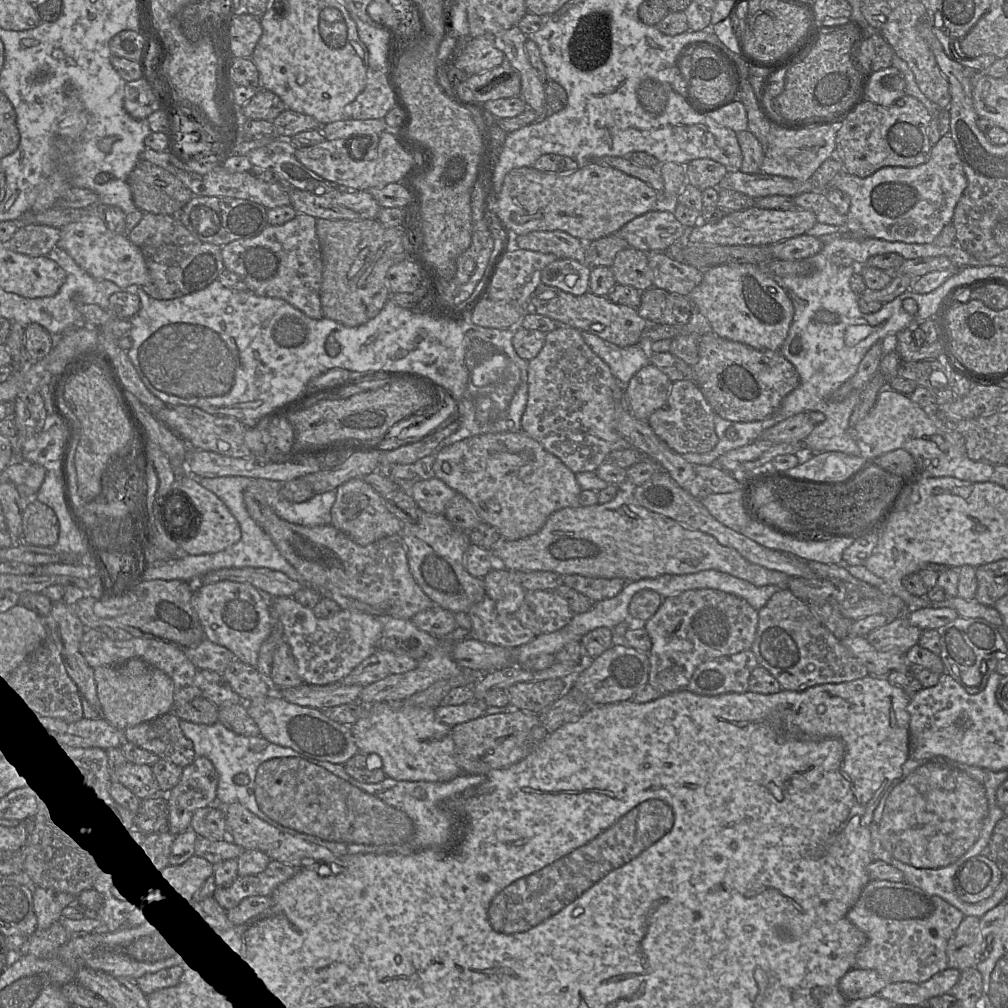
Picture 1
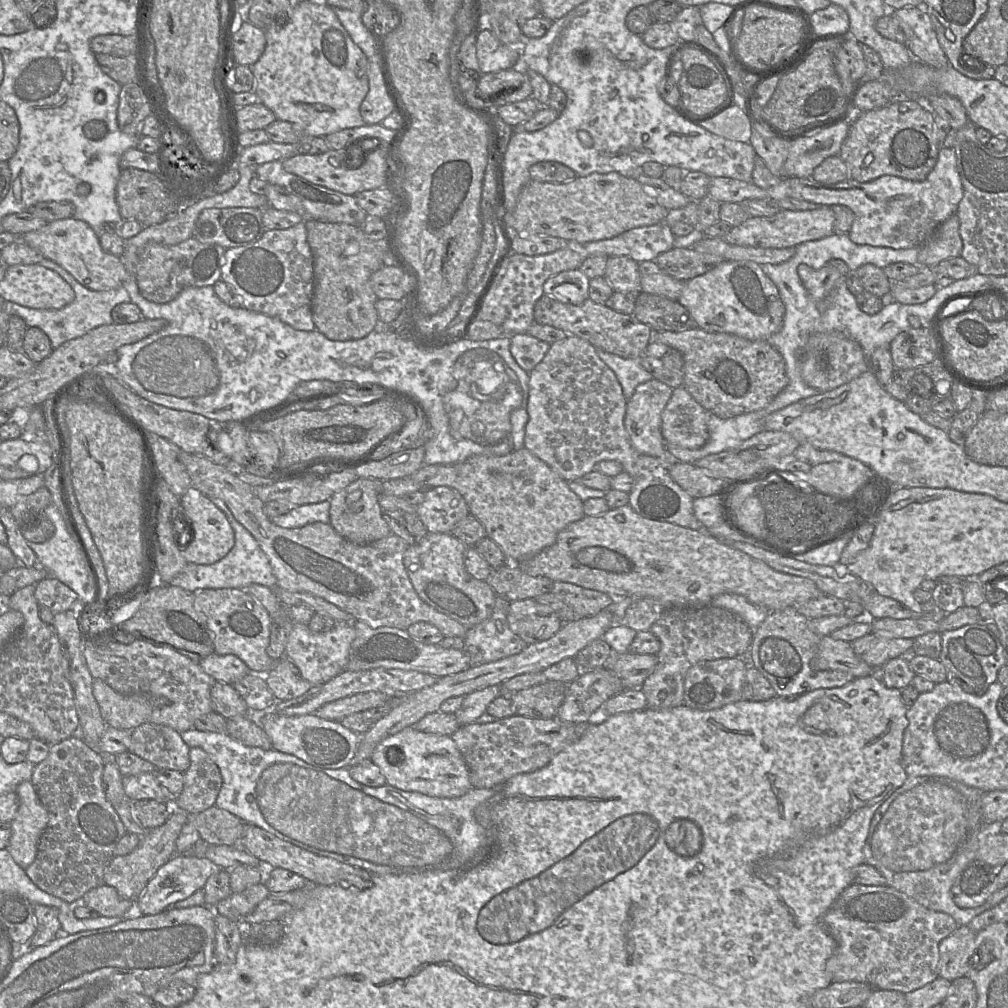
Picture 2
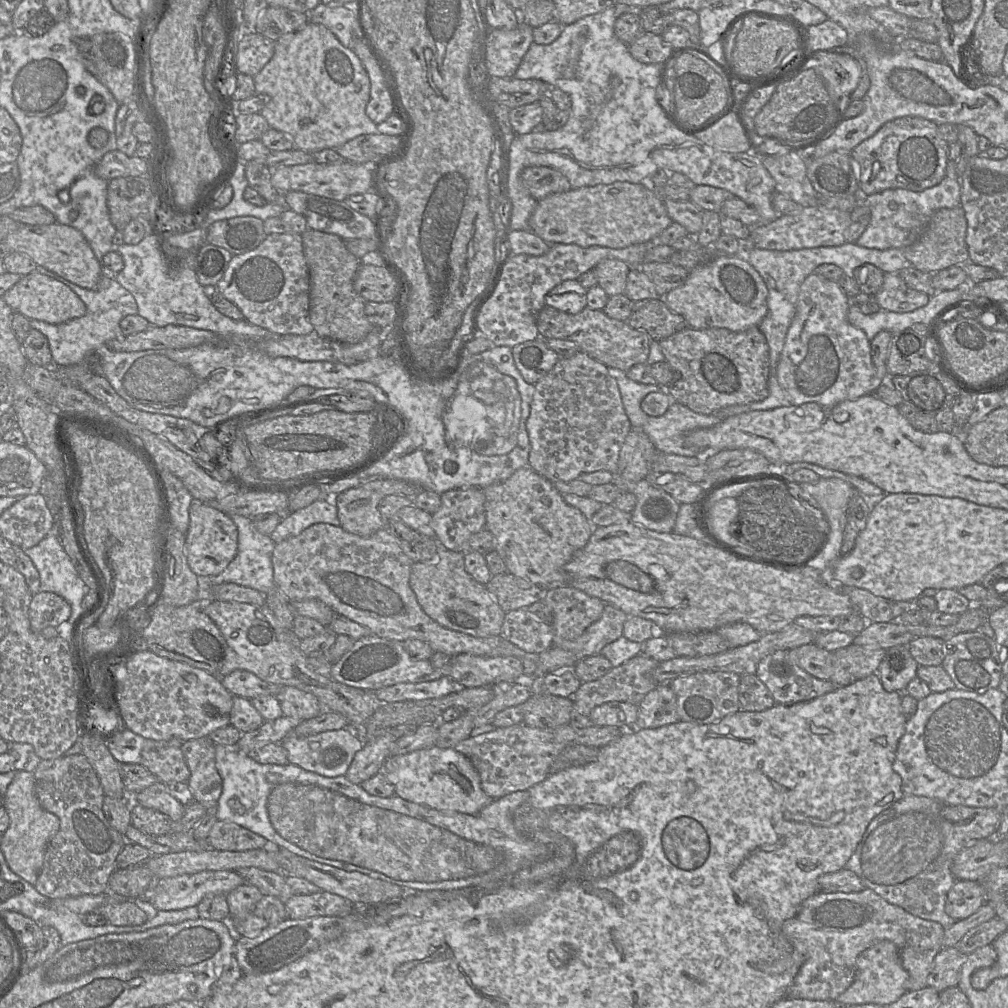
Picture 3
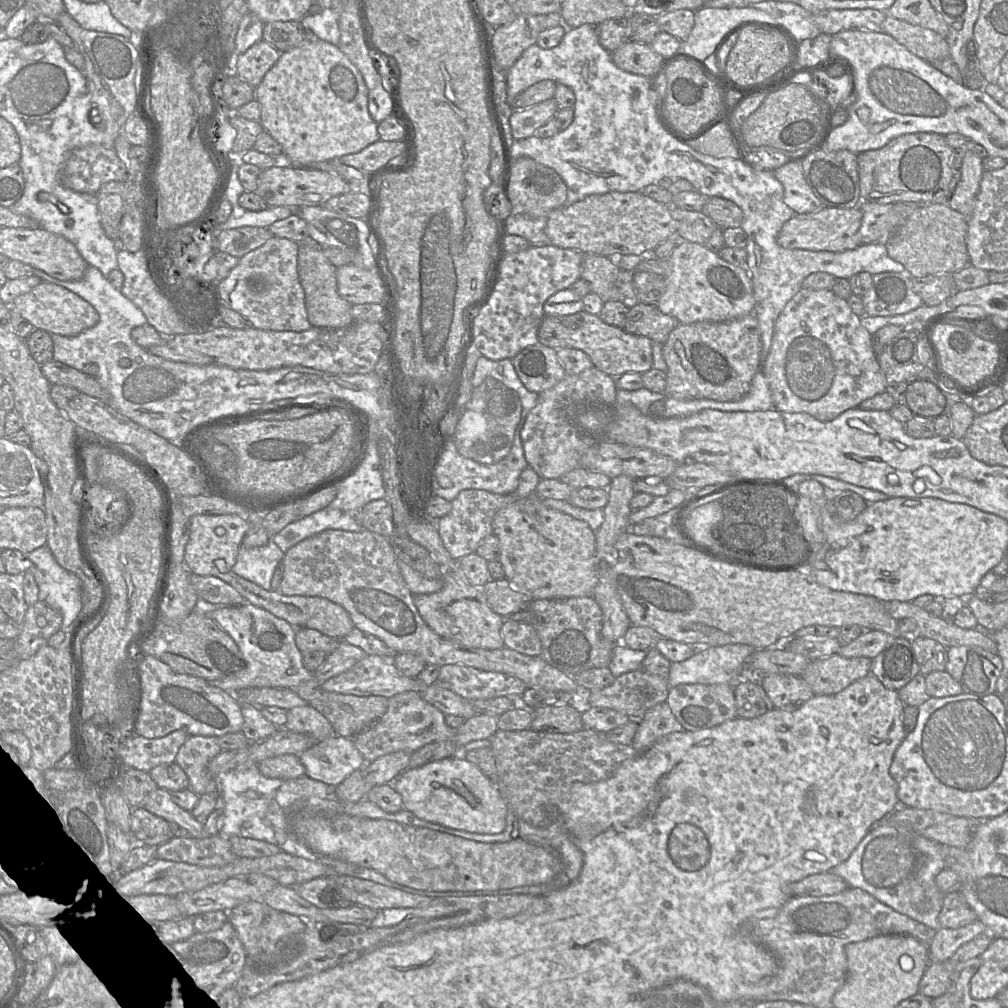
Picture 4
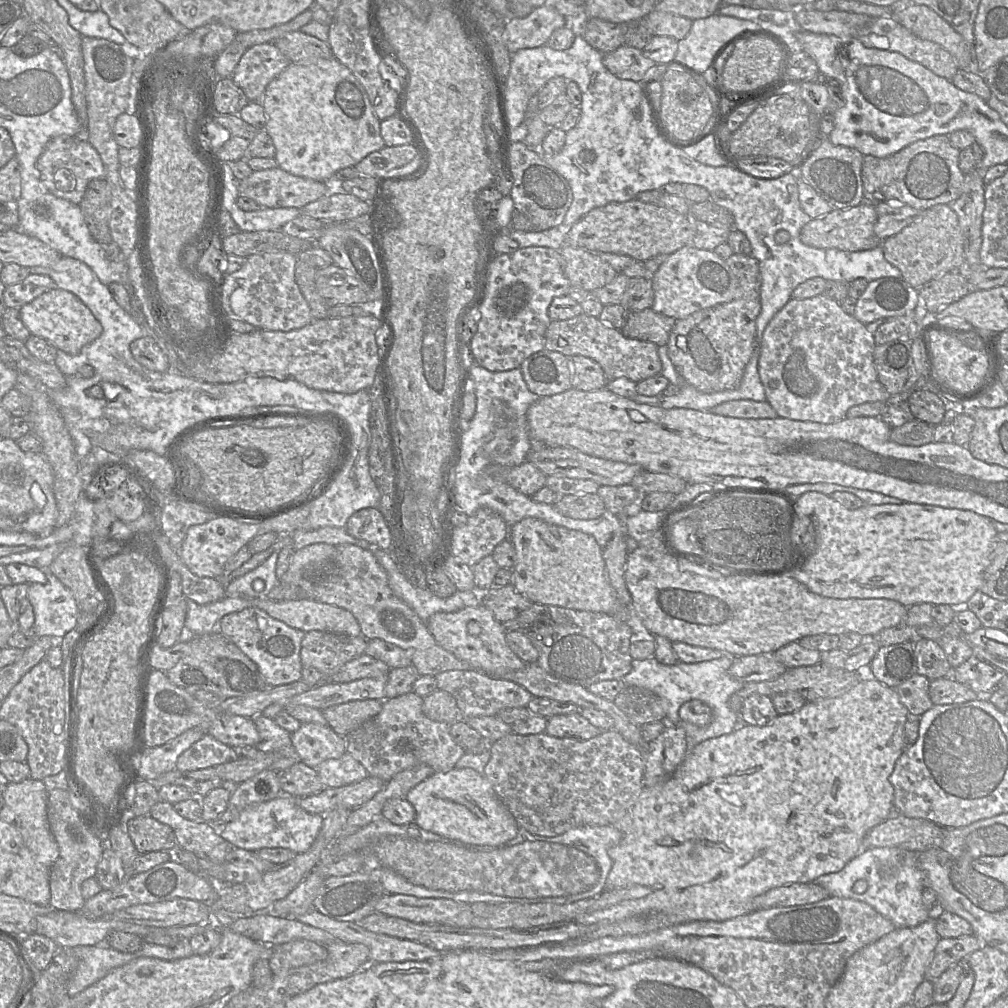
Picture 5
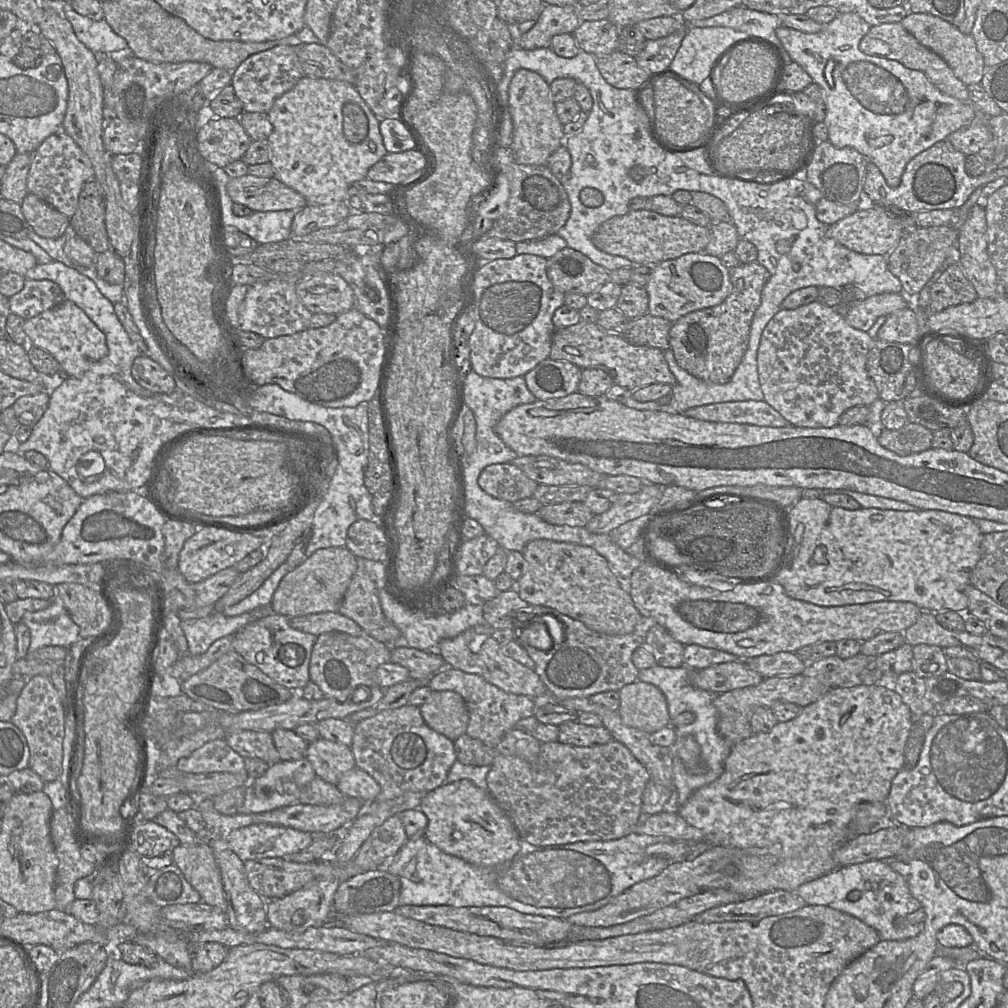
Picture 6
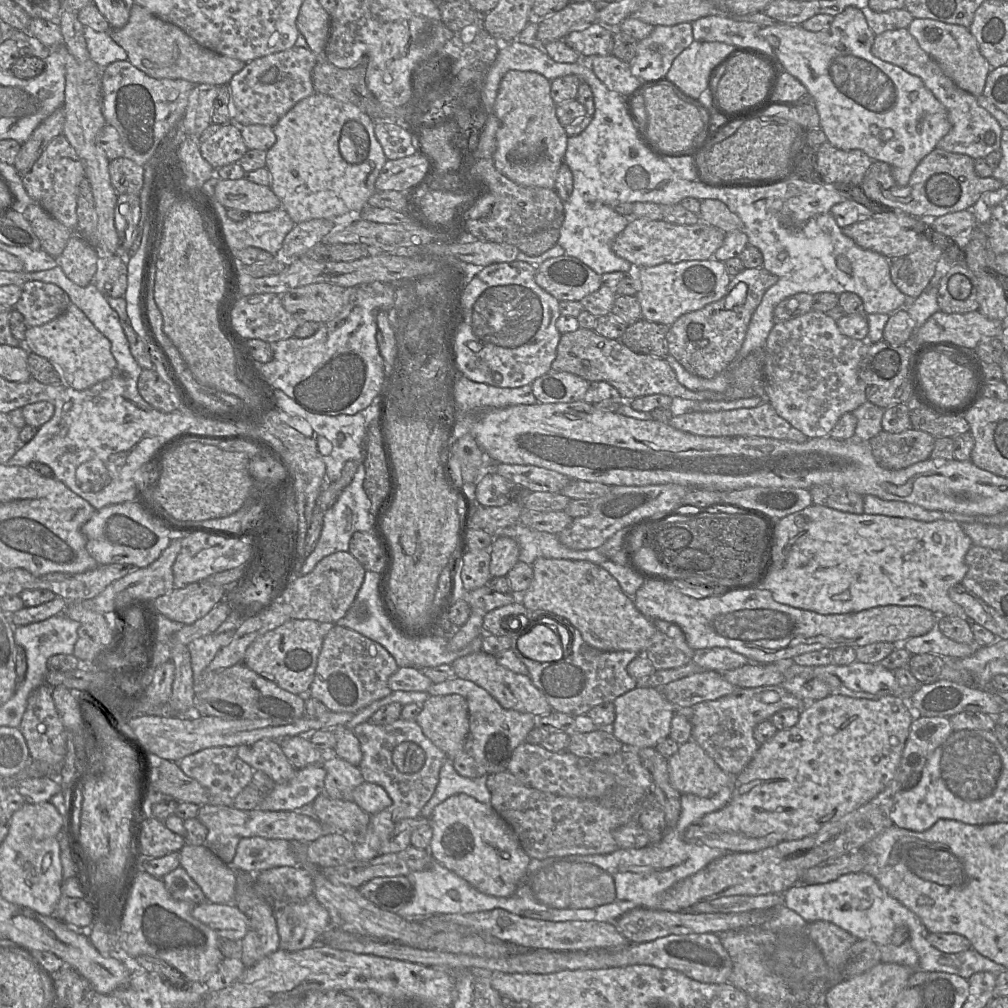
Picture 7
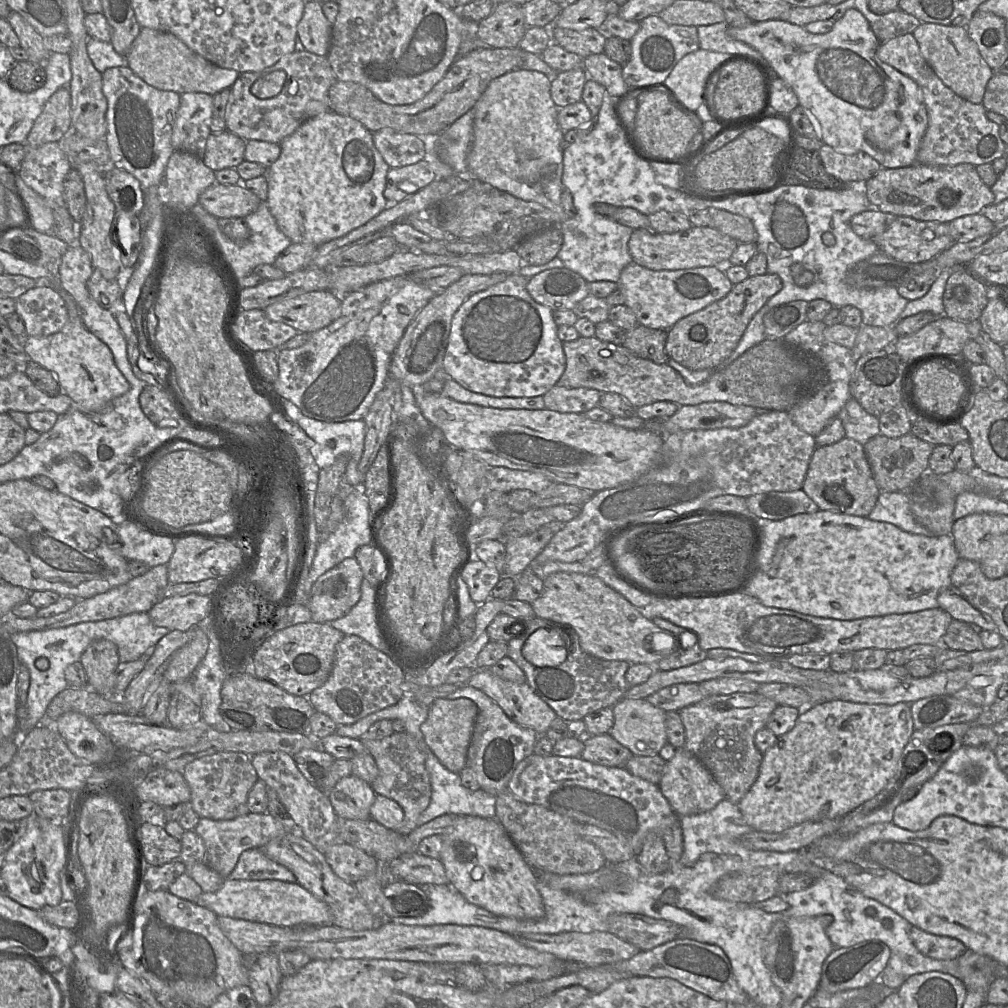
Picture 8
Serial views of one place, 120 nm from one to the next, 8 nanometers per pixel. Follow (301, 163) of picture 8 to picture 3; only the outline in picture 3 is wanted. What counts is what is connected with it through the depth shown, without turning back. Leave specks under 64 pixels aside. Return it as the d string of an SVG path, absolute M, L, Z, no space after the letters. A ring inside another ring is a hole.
M308 22L303 29L281 36L275 42L273 57L253 79L255 94L263 97L263 108L260 111L260 114L267 120L271 128L287 134L296 149L308 153L314 153L327 148L335 149L357 136L378 133L377 125L372 122L365 113L366 105L370 99L370 80L366 70L356 54L351 49L343 46L337 37L321 24Z

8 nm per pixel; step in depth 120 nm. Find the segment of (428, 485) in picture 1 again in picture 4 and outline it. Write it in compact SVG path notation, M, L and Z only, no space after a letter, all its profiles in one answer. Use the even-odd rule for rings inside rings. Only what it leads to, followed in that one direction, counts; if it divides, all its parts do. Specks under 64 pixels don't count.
M462 490L451 502L451 511L435 521L444 547L455 561L476 552L479 543L488 535L493 534L493 518L495 514L520 499L516 491L510 494L495 494L485 490Z

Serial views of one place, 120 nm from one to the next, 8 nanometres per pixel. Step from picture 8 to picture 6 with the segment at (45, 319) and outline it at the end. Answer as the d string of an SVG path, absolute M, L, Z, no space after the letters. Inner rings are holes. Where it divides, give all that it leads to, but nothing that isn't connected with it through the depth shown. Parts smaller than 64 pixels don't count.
M26 279L23 289L9 298L10 311L24 320L36 317L65 300L58 284L51 280Z

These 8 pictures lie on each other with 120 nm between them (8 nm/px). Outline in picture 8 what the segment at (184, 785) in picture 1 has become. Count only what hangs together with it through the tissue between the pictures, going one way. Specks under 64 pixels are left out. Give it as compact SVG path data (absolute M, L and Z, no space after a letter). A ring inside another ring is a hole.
M217 752L186 765L183 771L191 791L190 805L200 818L231 820L250 813L248 794L259 780L251 757L241 752Z

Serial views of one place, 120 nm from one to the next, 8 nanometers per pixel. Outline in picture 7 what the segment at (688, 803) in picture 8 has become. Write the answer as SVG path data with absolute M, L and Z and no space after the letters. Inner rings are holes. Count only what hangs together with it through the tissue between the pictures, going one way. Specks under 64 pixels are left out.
M693 739L679 745L677 752L667 760L670 783L680 794L694 794L709 798L717 794L724 786L729 785L730 780L735 779L725 773Z

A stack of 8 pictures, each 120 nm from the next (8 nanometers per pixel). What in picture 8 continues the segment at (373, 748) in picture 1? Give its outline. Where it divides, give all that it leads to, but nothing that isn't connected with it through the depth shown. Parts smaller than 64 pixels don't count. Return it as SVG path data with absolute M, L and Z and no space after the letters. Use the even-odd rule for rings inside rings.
M458 815L449 831L442 837L439 859L443 863L450 885L468 902L501 917L544 917L544 904L537 889L537 874L495 818Z

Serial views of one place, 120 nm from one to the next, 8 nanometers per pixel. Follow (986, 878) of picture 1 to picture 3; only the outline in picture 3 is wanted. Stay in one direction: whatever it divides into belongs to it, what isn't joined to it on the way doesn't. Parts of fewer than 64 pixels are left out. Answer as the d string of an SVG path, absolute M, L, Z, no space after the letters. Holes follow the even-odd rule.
M957 880L948 891L945 912L956 921L975 913L986 902L982 881Z

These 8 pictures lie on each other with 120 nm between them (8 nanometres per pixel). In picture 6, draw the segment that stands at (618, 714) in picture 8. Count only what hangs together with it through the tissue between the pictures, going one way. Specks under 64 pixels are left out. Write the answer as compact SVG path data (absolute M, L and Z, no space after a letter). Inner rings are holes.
M637 680L619 693L617 711L625 725L651 734L671 724L666 697L657 686Z

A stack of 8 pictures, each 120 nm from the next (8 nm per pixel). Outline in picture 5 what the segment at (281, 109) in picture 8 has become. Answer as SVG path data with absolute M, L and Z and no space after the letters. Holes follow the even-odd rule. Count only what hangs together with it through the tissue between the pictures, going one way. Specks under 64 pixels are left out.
M273 43L258 44L246 50L234 69L231 79L243 90L250 102L261 101L267 85L290 63L291 61Z

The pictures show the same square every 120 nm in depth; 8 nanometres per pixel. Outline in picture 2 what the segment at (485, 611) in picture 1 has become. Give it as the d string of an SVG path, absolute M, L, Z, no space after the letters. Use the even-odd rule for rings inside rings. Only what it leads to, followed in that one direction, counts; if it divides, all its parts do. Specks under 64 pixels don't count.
M496 595L491 616L467 628L463 650L469 656L470 667L518 654L528 645L509 628L507 614L510 603Z

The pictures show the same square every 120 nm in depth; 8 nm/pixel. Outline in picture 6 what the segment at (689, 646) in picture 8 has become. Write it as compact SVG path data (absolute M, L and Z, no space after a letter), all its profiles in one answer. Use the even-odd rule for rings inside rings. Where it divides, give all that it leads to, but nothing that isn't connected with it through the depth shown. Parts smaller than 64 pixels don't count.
M654 623L647 632L644 645L652 652L655 663L663 667L679 667L684 664L684 645L660 624Z

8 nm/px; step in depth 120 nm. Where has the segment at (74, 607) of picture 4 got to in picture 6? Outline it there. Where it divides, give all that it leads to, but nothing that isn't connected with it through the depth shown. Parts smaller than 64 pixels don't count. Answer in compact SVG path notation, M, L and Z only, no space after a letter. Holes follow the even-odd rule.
M55 595L48 608L37 612L27 612L23 622L30 631L28 653L44 646L69 648L80 639L79 627L71 619L61 599Z

